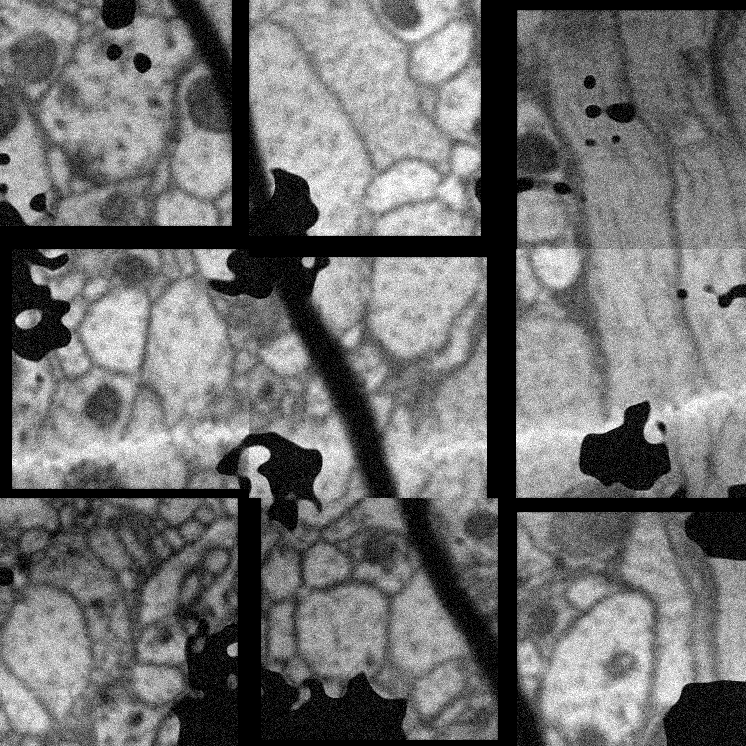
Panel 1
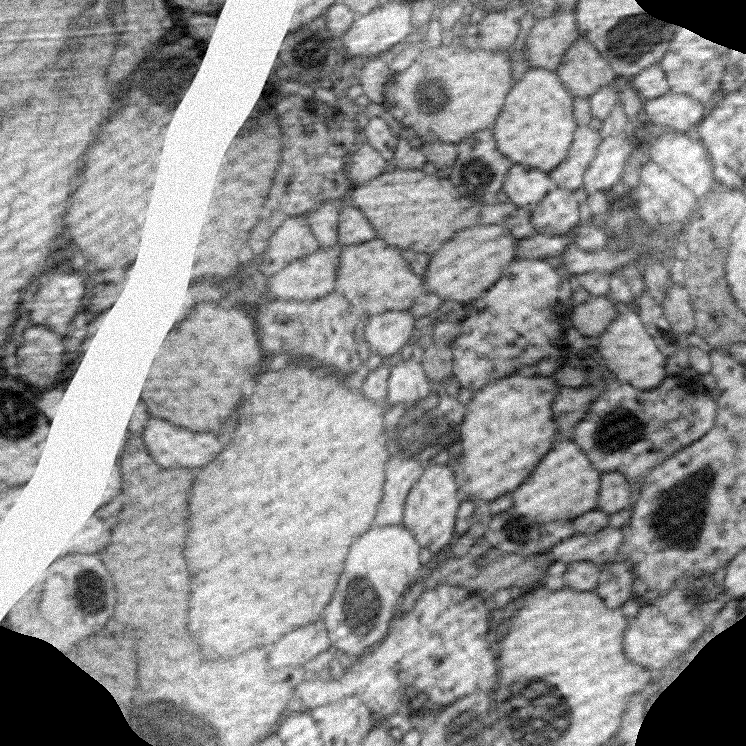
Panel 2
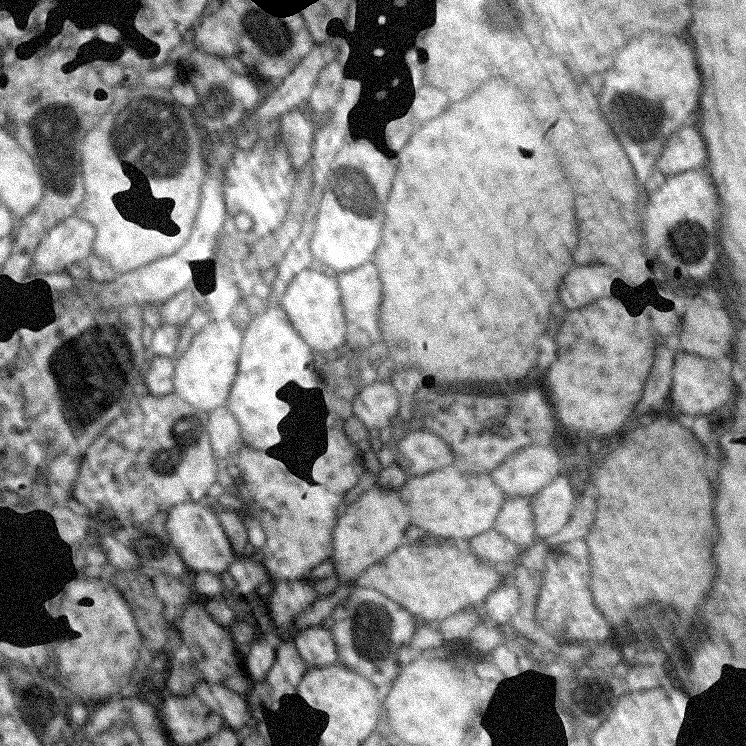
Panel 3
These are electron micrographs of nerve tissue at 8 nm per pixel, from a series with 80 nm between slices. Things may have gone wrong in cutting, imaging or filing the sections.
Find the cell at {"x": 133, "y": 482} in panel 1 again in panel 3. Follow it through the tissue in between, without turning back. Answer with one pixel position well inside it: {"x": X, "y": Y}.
{"x": 195, "y": 533}

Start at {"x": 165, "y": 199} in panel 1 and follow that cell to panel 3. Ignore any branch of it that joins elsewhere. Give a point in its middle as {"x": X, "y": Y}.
{"x": 313, "y": 302}

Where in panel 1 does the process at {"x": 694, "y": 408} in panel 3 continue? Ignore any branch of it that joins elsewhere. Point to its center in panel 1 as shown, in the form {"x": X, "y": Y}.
{"x": 558, "y": 257}

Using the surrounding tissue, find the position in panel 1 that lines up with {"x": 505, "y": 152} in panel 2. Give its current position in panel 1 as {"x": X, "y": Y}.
{"x": 364, "y": 584}

